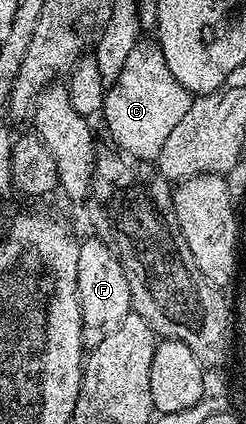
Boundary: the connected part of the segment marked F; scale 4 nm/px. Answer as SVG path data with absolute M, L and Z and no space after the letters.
M90 235L90 238L81 240L76 266L76 295L82 313L83 341L90 349L96 347L107 334L114 333L122 317L131 310L129 286L121 263L112 248L99 236Z

